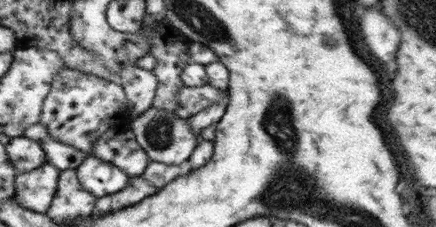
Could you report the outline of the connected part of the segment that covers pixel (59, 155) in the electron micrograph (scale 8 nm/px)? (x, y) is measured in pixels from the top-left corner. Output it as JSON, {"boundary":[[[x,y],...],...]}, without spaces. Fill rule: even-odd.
{"boundary":[[[40,122],[26,127],[21,135],[38,141],[42,151],[45,152],[45,162],[56,166],[58,170],[76,169],[88,156],[85,152],[54,139],[48,129]]]}

